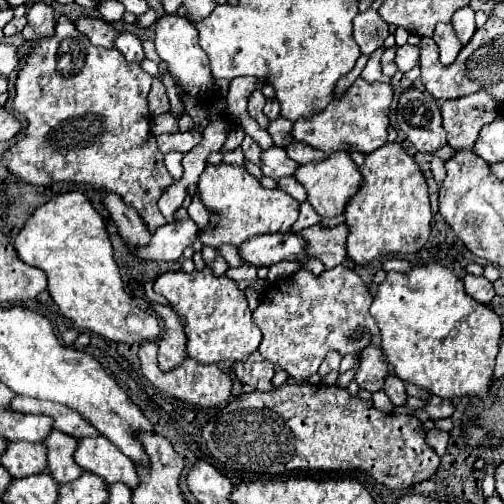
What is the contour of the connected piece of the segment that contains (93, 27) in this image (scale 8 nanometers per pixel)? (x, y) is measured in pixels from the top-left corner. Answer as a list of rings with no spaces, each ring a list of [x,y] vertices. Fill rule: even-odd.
[[[78,17],[74,21],[76,29],[80,29],[94,45],[102,45],[102,47],[112,47],[118,31],[114,29],[114,25],[98,19],[98,17]]]

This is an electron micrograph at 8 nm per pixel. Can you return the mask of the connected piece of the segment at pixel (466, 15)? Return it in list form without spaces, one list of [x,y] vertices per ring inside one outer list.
[[[466,7],[466,9],[458,9],[458,11],[454,13],[454,17],[452,17],[452,27],[454,27],[456,37],[460,39],[460,43],[466,45],[466,43],[472,39],[474,31],[476,31],[474,11],[472,11],[470,7]]]

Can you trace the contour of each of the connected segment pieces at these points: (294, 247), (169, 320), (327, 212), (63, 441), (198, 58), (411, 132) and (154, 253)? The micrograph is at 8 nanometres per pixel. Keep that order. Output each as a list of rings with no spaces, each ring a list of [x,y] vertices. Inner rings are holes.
[[[292,231],[270,233],[268,237],[252,237],[240,247],[240,257],[254,267],[268,267],[284,259],[302,259],[304,237]]]
[[[150,303],[152,307],[154,307],[154,313],[158,315],[158,317],[162,317],[164,319],[164,333],[160,335],[160,349],[158,349],[158,363],[160,363],[160,369],[164,369],[164,371],[168,371],[168,369],[176,369],[176,365],[180,365],[180,361],[184,361],[184,357],[188,357],[188,353],[186,353],[186,335],[184,335],[184,327],[182,327],[182,323],[180,323],[180,317],[178,317],[178,313],[174,313],[170,307],[164,307],[164,305],[154,305],[154,303]]]
[[[344,151],[332,153],[332,157],[328,157],[326,161],[300,165],[294,177],[306,189],[308,203],[316,209],[316,213],[320,217],[336,217],[336,215],[342,215],[344,209],[346,209],[346,205],[348,205],[348,199],[352,199],[360,191],[360,185],[362,185],[362,175],[360,175],[356,163]]]
[[[52,431],[44,445],[48,447],[50,475],[58,483],[74,481],[76,477],[80,477],[84,473],[84,469],[80,469],[80,465],[76,465],[76,461],[74,461],[74,451],[76,451],[78,439],[68,437],[66,433],[60,433],[60,431]]]
[[[164,13],[154,23],[154,31],[156,31],[156,35],[154,35],[156,51],[158,51],[160,59],[170,65],[170,73],[178,81],[178,85],[184,91],[188,91],[192,97],[200,97],[200,95],[212,91],[214,81],[212,81],[210,67],[208,67],[208,57],[198,43],[198,33],[196,33],[194,25],[186,17],[180,17],[176,13]]]
[[[418,87],[402,91],[396,107],[396,123],[418,151],[434,153],[446,145],[440,105],[428,91]]]
[[[188,217],[176,223],[174,229],[160,227],[150,243],[138,249],[142,259],[160,259],[160,261],[178,261],[186,247],[192,247],[198,237],[198,225]]]

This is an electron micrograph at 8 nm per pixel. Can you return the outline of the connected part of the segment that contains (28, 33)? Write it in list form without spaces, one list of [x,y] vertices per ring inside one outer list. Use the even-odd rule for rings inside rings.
[[[36,1],[28,13],[26,13],[28,25],[24,27],[22,35],[24,41],[40,41],[44,37],[52,37],[54,35],[54,9],[50,5],[46,5],[44,1]]]

